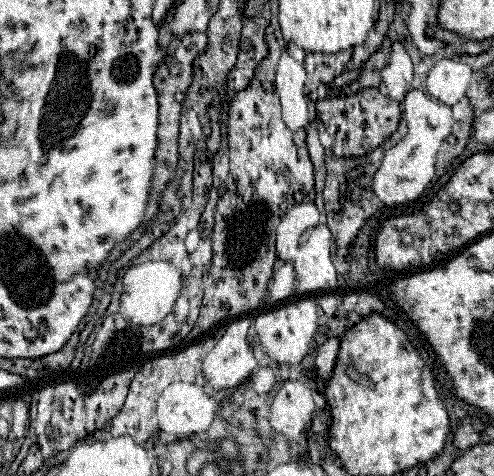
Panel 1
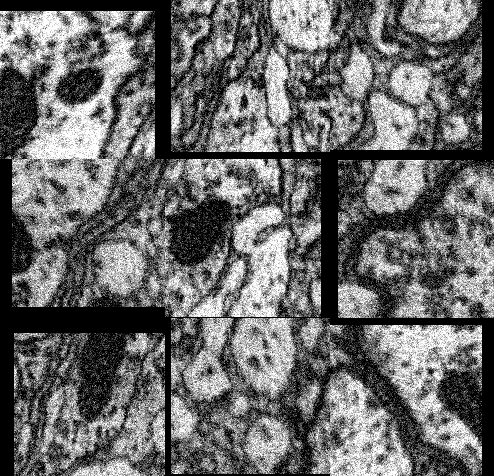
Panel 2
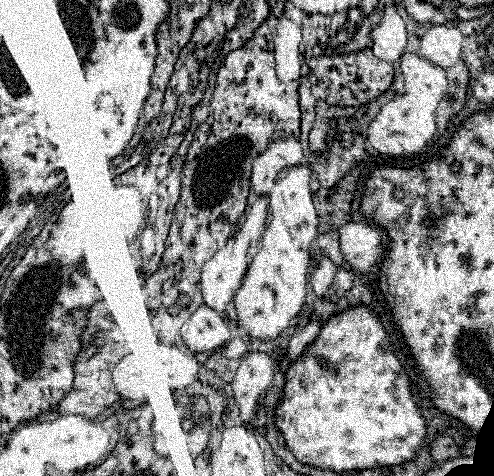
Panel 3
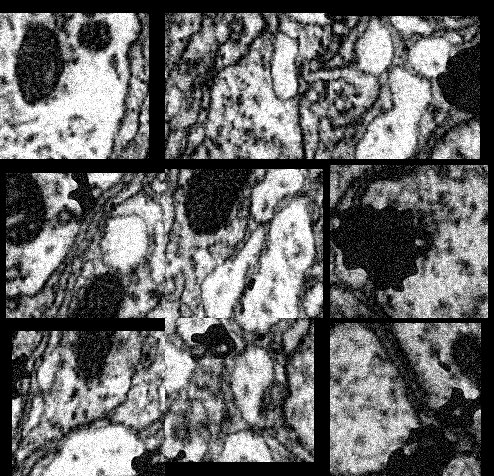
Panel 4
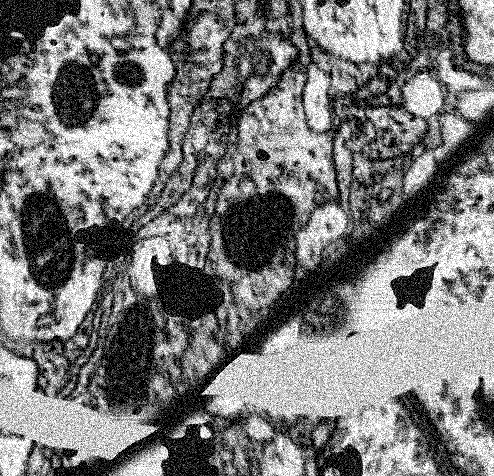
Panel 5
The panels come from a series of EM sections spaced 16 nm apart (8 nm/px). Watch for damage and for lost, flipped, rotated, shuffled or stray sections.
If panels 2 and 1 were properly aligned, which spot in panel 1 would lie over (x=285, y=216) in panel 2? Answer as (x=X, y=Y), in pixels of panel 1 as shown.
(x=321, y=215)

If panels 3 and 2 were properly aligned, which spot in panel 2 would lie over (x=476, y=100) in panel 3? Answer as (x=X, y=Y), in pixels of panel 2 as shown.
(x=444, y=142)

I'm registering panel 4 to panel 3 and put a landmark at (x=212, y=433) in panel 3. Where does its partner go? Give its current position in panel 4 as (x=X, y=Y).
(x=211, y=441)

